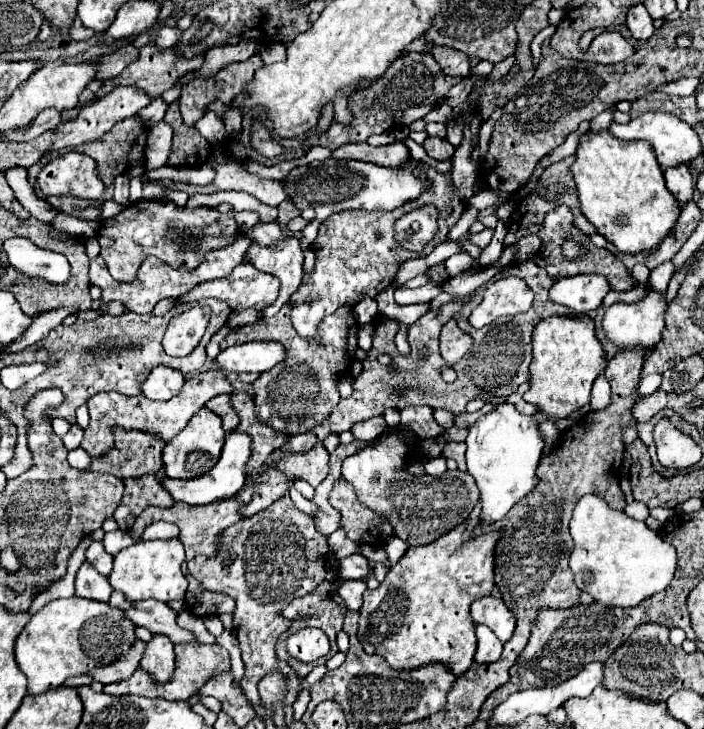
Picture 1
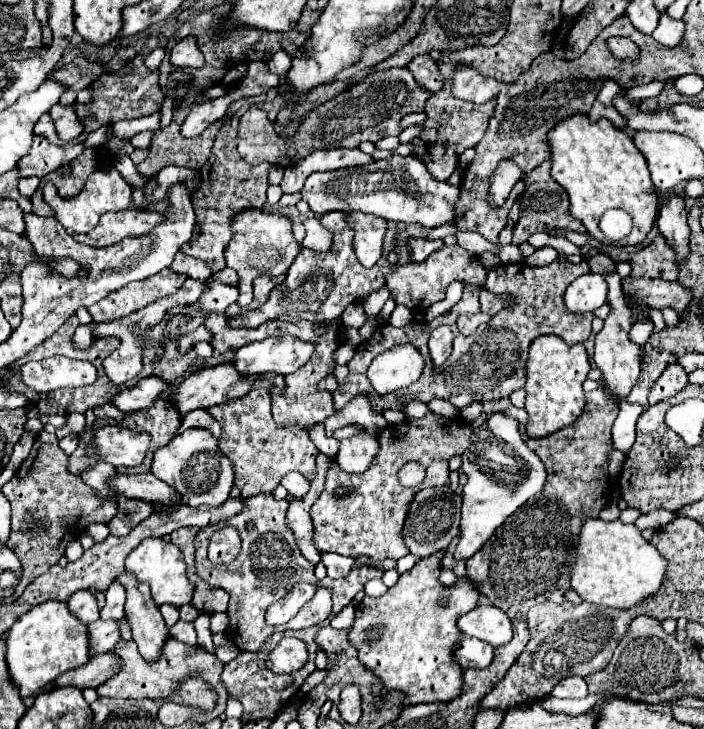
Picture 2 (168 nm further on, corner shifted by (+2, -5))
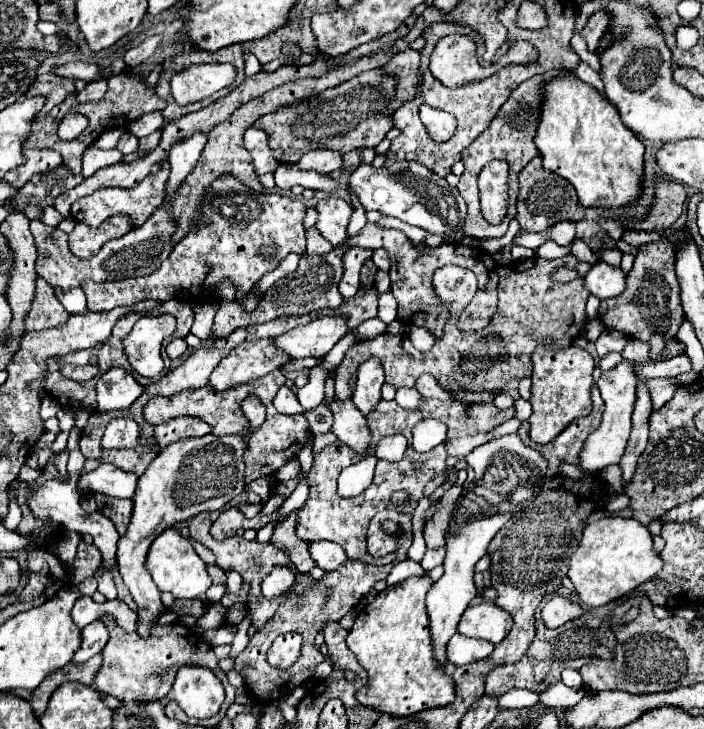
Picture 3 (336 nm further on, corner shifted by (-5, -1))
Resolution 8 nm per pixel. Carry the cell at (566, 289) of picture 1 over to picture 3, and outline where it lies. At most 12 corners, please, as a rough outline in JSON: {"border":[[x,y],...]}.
{"border":[[597,262],[583,286],[599,300],[617,296],[625,288],[625,272]]}

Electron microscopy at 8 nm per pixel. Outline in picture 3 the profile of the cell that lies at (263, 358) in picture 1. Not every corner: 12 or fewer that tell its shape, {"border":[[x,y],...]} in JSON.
{"border":[[323,316],[275,336],[291,360],[323,358],[347,332]]}

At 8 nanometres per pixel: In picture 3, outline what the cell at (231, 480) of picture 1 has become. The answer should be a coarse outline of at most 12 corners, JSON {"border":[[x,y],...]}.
{"border":[[101,464],[77,484],[81,494],[133,498],[137,476]]}

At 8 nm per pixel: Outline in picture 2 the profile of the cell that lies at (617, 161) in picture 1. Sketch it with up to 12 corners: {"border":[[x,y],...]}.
{"border":[[576,112],[548,132],[550,176],[596,240],[608,208],[640,244],[658,196],[624,130]]}

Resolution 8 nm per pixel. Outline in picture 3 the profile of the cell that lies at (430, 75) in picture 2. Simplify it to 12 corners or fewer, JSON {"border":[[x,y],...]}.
{"border":[[411,48],[395,54],[383,70],[399,80],[387,110],[421,96],[421,54]]}

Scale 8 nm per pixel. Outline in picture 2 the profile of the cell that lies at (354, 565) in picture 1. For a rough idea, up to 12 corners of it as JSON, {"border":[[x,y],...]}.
{"border":[[324,552],[322,564],[330,578],[344,578],[354,560]]}

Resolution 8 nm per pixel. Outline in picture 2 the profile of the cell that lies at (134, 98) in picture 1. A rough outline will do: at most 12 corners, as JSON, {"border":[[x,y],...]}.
{"border":[[34,136],[20,178],[44,178],[72,162],[84,144],[56,146]]}

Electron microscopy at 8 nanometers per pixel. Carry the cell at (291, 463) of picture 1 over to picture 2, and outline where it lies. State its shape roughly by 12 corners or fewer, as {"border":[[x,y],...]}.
{"border":[[270,388],[208,408],[242,498],[316,476],[308,430],[276,426]]}

